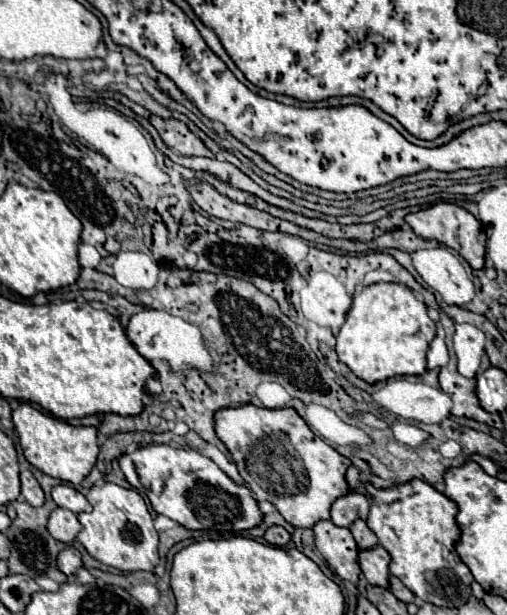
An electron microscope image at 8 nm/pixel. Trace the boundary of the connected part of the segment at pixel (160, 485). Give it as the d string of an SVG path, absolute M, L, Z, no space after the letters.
M146 445L134 453L124 453L120 457L120 469L126 481L150 499L156 513L166 515L186 529L246 531L258 527L264 519L254 493L230 479L212 459L196 449Z

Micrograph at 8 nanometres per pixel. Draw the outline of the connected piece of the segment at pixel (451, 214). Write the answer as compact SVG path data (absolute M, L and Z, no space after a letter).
M436 203L428 209L420 209L414 213L408 213L404 221L412 227L412 231L422 239L434 239L438 243L444 243L446 247L452 247L458 251L472 269L484 267L484 253L486 253L486 233L482 223L464 207L458 207L454 203Z

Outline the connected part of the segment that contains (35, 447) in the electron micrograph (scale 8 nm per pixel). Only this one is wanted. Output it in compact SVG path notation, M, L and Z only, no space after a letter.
M22 403L14 413L12 413L14 427L20 437L20 445L24 449L24 457L42 473L68 481L72 485L80 485L86 475L92 471L96 457L98 457L98 431L96 427L74 427L68 425L62 419L56 419L44 411L38 411L30 403Z

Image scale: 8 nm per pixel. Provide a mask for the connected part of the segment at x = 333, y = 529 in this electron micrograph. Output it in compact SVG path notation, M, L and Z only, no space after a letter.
M320 521L312 527L316 549L330 563L334 573L356 587L360 587L358 545L346 527L338 527L332 521Z

